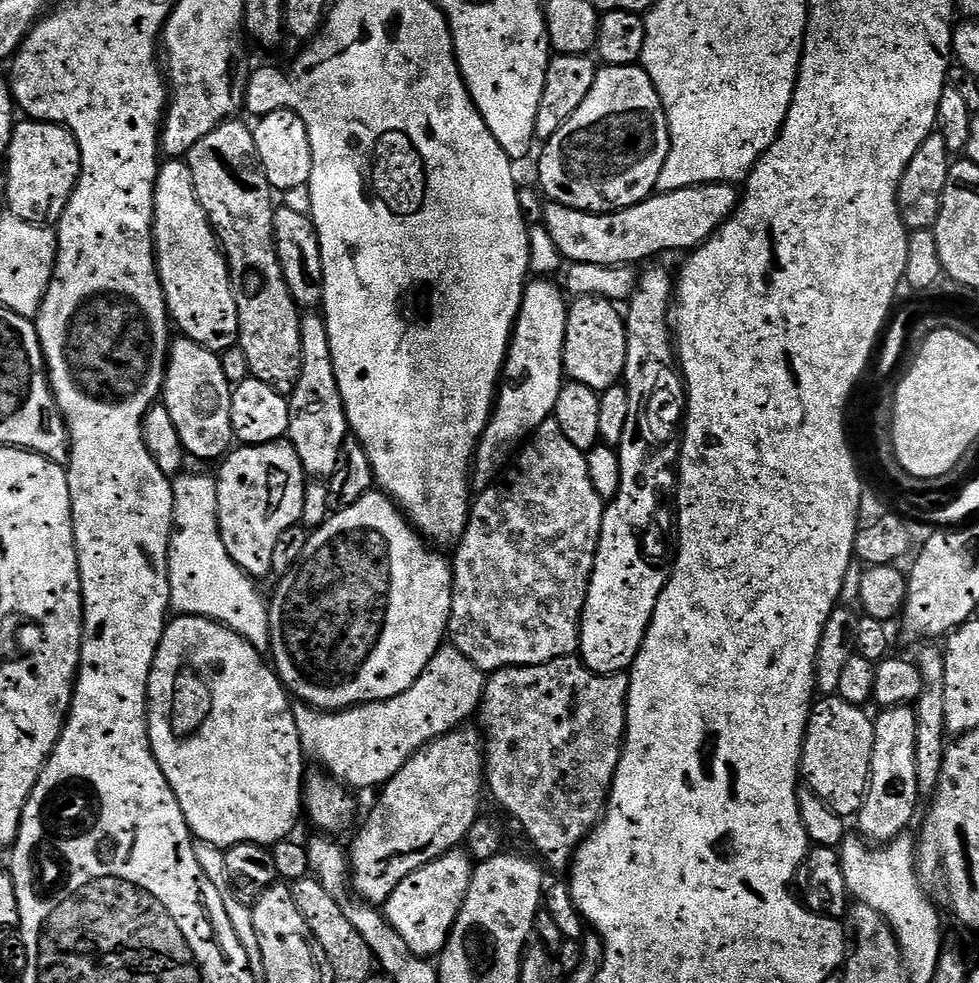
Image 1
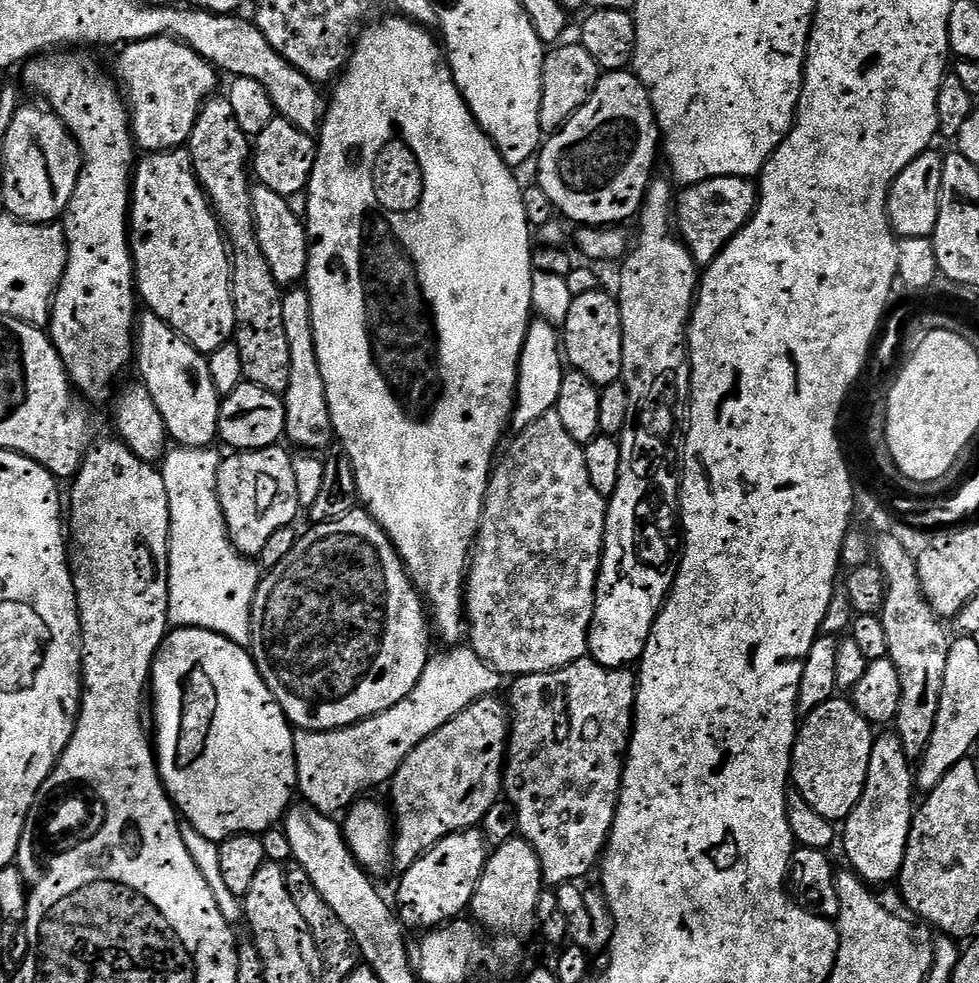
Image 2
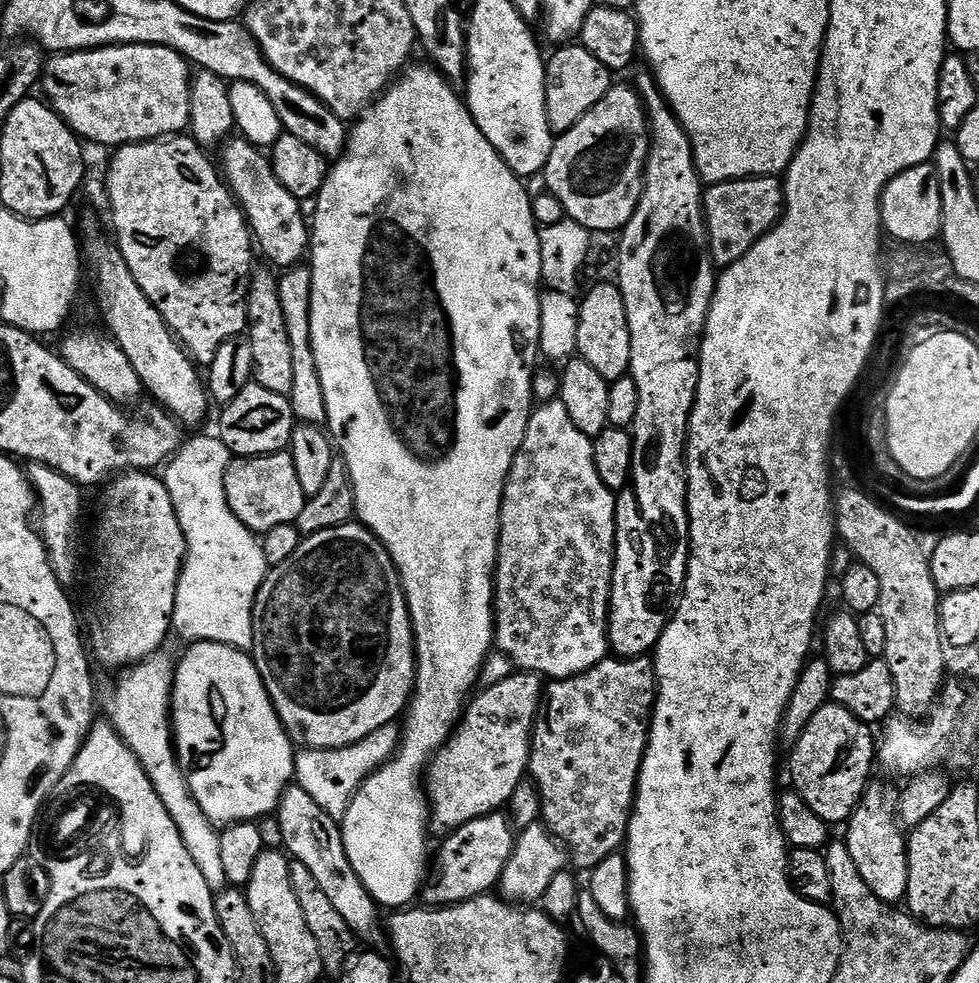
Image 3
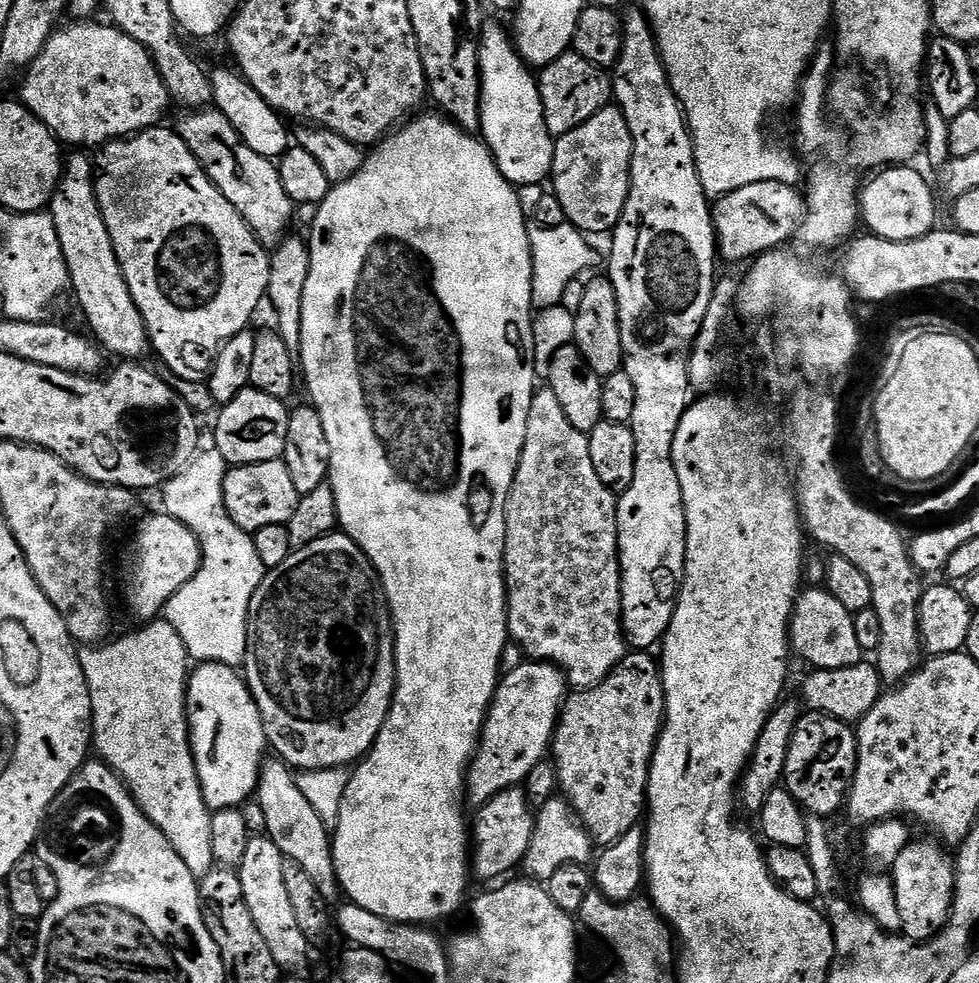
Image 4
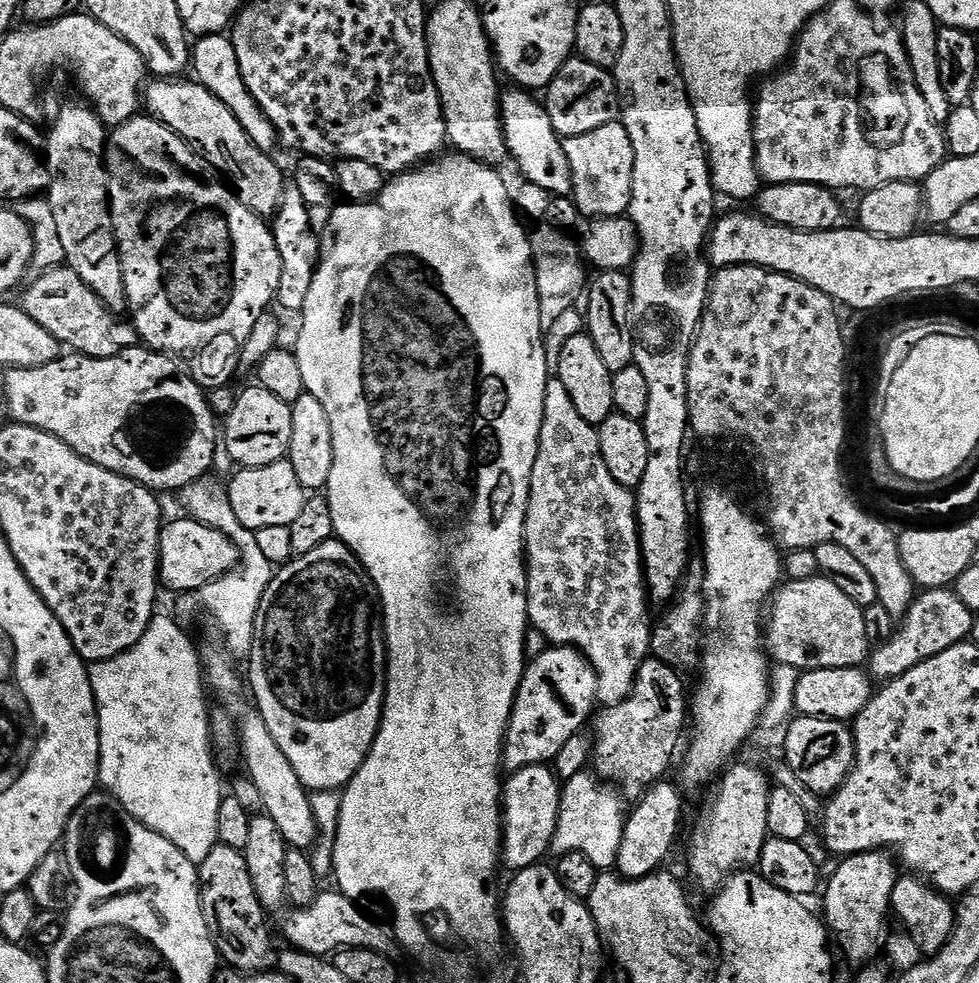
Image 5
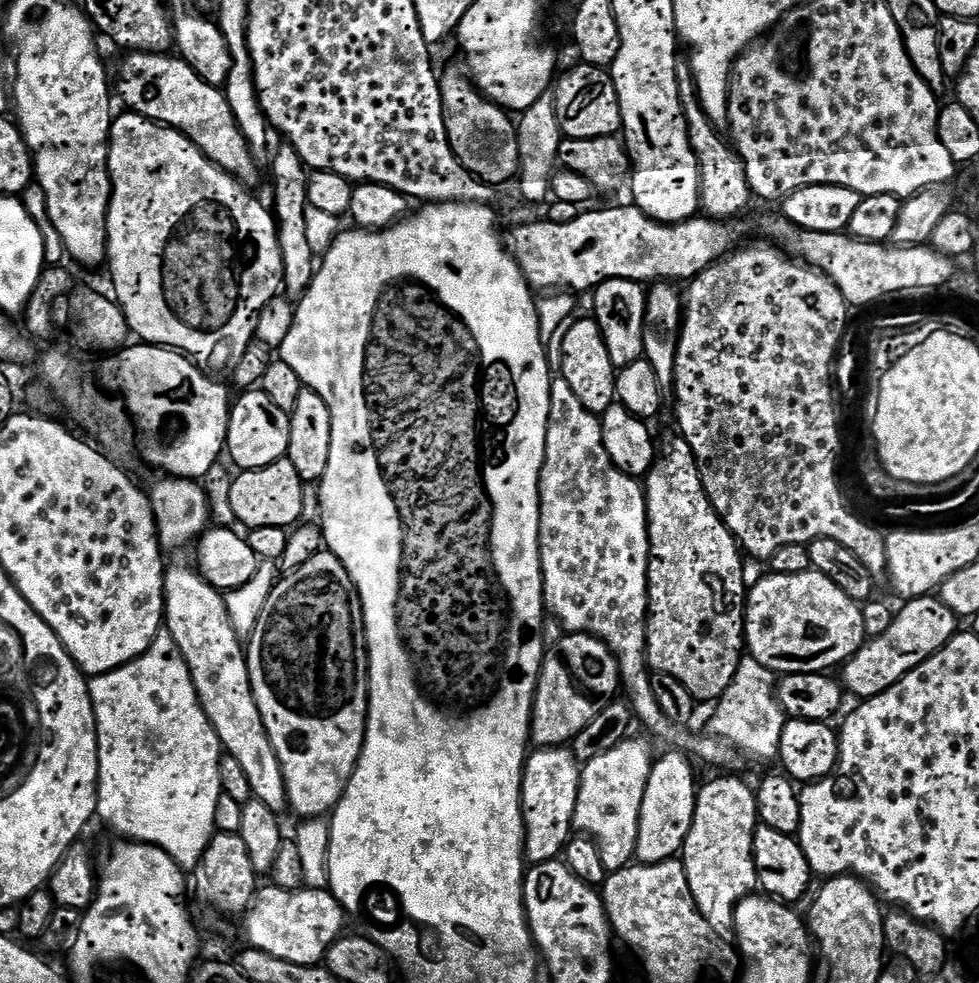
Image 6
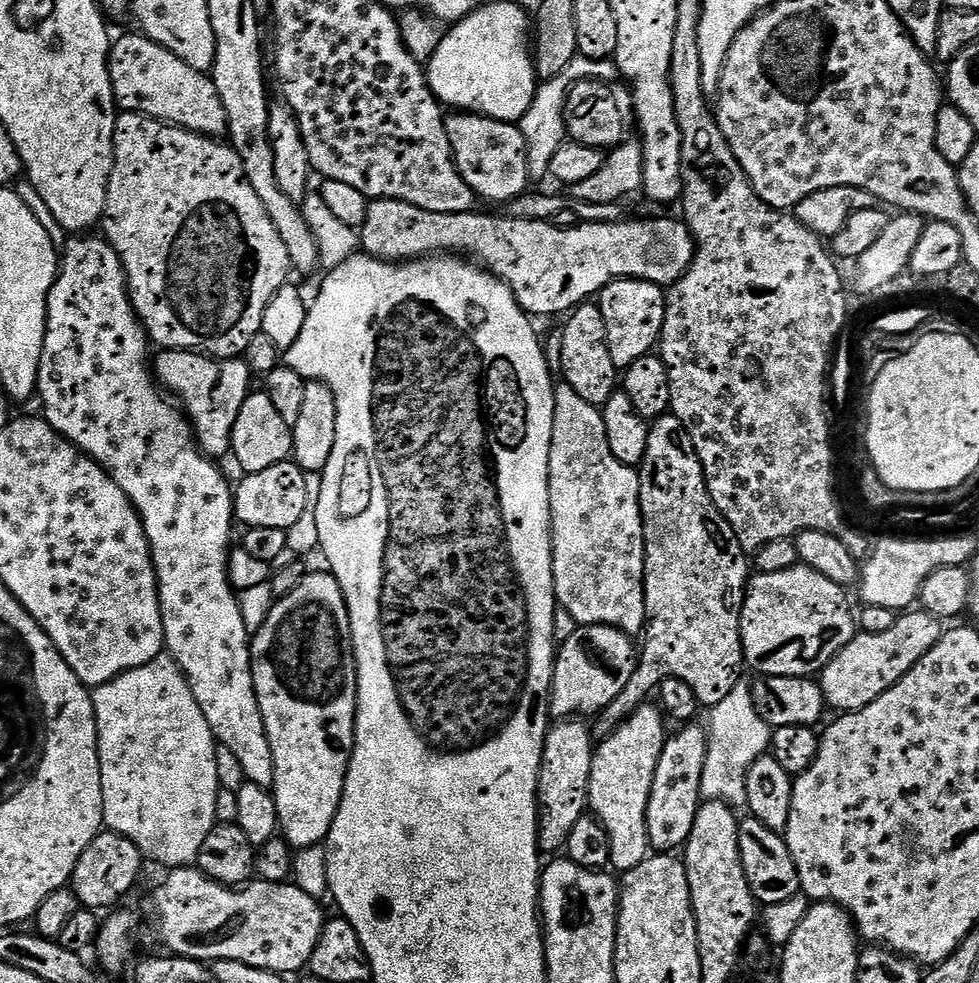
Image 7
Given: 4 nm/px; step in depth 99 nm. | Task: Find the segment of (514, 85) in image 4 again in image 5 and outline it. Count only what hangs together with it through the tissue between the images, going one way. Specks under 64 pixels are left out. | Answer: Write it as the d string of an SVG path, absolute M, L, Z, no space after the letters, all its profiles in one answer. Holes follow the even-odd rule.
M528 90L505 91L500 97L500 122L504 127L504 141L508 147L509 157L520 167L523 179L529 184L540 186L555 196L571 197L572 175L570 162L566 162L564 140L552 129L548 109L535 100Z

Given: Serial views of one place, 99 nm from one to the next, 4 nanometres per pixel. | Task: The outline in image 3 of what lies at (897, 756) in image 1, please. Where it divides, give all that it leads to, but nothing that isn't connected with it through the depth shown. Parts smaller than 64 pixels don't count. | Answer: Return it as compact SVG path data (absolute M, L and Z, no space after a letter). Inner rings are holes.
M869 783L864 797L846 822L848 856L872 893L889 906L896 906L908 895L908 845L896 819L897 789L888 784Z

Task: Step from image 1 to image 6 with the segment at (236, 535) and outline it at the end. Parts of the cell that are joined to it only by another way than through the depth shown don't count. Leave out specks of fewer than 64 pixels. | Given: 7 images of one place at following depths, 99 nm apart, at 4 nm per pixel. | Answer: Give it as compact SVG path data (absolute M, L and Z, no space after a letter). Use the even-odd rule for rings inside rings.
M286 458L265 468L250 468L239 473L240 477L228 488L228 504L232 512L245 524L245 529L278 526L291 529L301 523L304 512L305 481Z

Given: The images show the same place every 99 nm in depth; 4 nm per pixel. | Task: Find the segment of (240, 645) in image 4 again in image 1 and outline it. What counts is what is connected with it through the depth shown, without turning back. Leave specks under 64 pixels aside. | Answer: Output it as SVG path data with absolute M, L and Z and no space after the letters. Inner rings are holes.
M184 476L172 480L174 510L172 537L168 543L170 608L181 616L201 616L234 630L261 654L269 651L268 605L256 589L257 581L226 554L218 526L216 482L209 476Z

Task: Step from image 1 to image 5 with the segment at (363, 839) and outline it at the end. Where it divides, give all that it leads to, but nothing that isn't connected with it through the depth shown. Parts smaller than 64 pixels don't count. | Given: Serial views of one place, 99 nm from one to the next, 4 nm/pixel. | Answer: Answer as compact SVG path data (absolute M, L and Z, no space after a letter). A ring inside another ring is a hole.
M548 646L545 652L527 661L524 677L518 686L516 701L510 714L508 734L504 742L502 768L505 773L511 774L522 770L526 766L548 764L556 759L558 750L570 738L581 735L584 723L593 719L598 708L600 695L600 680L592 668L592 663L580 653L577 648L567 646Z

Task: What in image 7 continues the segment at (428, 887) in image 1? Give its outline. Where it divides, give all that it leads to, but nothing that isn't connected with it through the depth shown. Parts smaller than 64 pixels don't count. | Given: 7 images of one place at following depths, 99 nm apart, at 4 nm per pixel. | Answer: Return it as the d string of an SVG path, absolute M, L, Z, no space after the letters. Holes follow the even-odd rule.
M564 718L549 727L540 767L540 839L538 843L541 853L556 854L559 853L556 852L559 848L560 851L567 849L570 830L574 830L578 818L586 815L593 751L592 734L589 725L583 719Z

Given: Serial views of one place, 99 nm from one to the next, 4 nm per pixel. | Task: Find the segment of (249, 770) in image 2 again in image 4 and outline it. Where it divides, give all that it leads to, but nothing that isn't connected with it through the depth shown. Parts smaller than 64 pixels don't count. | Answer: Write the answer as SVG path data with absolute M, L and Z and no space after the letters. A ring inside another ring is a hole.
M209 662L191 669L188 678L188 732L200 784L204 787L204 801L209 809L240 808L249 803L257 795L260 772L266 763L264 751L267 753L270 745L268 731L264 728L264 719L252 697L252 690L237 669Z

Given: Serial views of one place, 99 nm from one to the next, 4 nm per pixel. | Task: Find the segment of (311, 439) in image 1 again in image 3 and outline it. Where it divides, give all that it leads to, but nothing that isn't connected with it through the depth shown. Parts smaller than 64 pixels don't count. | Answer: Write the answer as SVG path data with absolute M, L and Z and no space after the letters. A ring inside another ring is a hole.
M308 266L287 269L279 277L282 314L286 314L286 334L290 334L290 355L294 357L294 386L292 387L293 417L302 424L323 425L328 419L326 414L326 394L322 394L322 378L318 378L318 366L314 362L312 335L310 334L310 302L312 301L312 270Z

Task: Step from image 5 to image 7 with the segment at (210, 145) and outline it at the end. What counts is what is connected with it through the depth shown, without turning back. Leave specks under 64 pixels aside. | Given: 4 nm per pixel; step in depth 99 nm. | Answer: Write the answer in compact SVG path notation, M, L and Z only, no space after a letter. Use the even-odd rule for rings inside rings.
M143 34L124 36L110 48L108 73L112 79L112 93L117 109L138 112L154 120L167 122L202 136L224 138L228 134L226 106L218 98L211 75L194 70L161 44L155 44Z

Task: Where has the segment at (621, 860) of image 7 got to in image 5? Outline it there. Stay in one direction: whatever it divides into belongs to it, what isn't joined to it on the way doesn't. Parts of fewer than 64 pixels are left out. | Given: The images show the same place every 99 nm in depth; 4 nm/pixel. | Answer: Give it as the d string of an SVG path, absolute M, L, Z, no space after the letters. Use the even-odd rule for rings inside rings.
M591 771L579 772L574 778L563 781L551 851L556 854L584 852L598 870L615 869L626 819L623 802L621 793L613 785Z

